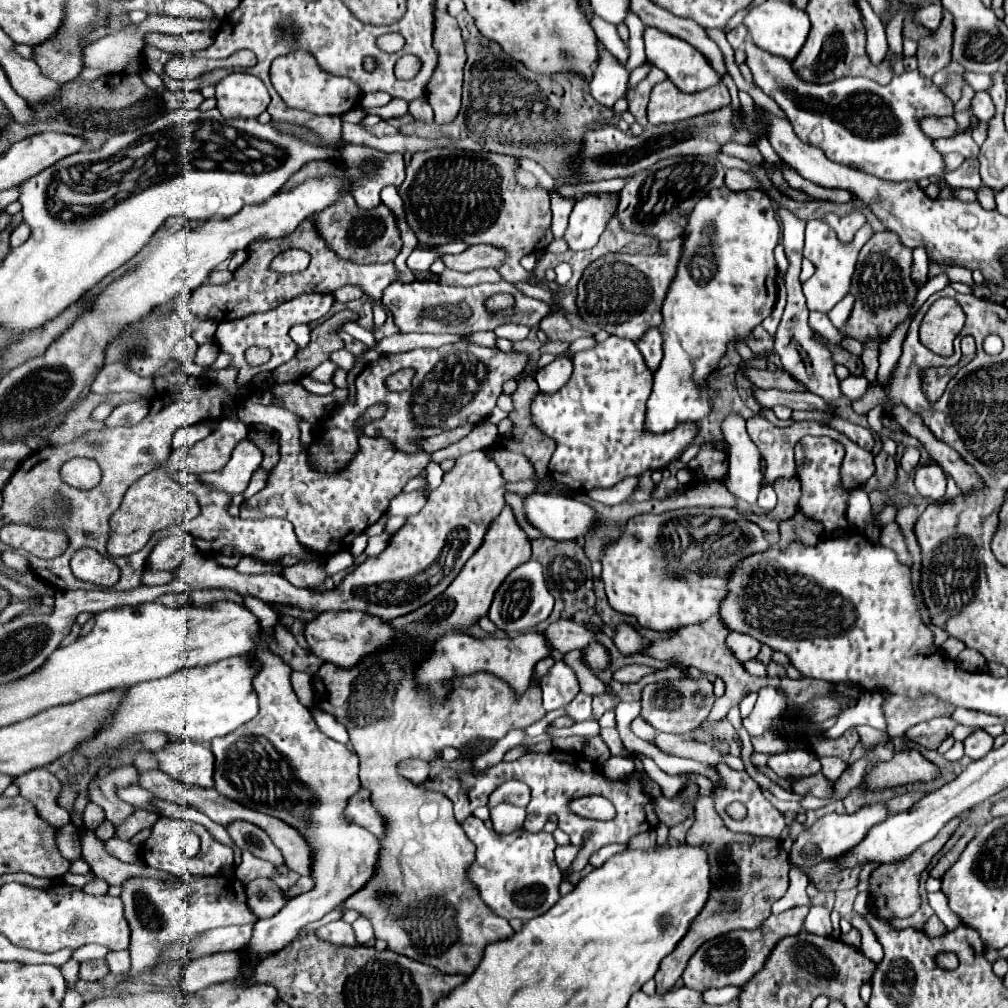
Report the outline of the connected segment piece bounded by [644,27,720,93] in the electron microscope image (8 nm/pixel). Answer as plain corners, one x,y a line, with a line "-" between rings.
646,27
644,43
646,43
646,57
648,57
648,61
652,61
654,67
662,69
668,75
668,79
676,87
680,87
680,91
696,93
696,91
702,91
706,87
712,87
712,85
720,83
720,75
712,69
708,59
698,49
694,49
690,43
680,41
678,37
672,37
668,33
656,31
654,27

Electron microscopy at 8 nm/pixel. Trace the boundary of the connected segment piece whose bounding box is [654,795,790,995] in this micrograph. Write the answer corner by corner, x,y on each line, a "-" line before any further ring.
698,797
696,801
694,825
686,835
686,843
692,847
704,845
708,851
712,891
708,893
708,903
702,907
700,915
692,921
692,927
680,939
670,955
666,955
656,971
656,993
668,993
686,969
688,959
696,949
716,935
724,935
734,929
756,929
770,915
770,907
788,889
788,853
778,839
760,839
744,833
732,833
726,829
718,813
714,811
714,801
710,797

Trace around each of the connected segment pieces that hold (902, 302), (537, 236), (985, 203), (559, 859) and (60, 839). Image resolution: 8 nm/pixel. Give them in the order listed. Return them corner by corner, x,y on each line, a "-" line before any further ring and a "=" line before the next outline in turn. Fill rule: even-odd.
882,231
872,235
872,239
862,247
856,271
852,277
852,293
856,297
854,311
848,323
842,327
846,337
856,341
866,339
886,339
890,331
908,315
908,305
916,297
916,287
910,279
912,251
900,245
898,237
890,231
=
436,147
424,153
414,153
410,165
406,167
406,179
400,185
398,193
404,201
406,223
410,231
422,245
440,245
450,241
464,241
466,245
484,243
499,249
504,249
506,258
502,266
496,271
504,281
518,283
518,281
531,282
531,285
547,283
535,274
529,274
520,264
520,259
528,253
536,253
538,249
546,249
552,243
552,229
550,229
550,197
548,191
542,187
524,189
514,179
516,163
512,157
498,155
498,153
474,153
458,147
=
980,187
978,191
976,191
976,199
978,199
978,203
984,207
984,209
994,209
994,191
992,189
988,189
988,187
=
574,845
556,847
556,863
558,863
558,867
560,867
560,871
562,871
562,877
564,877
564,879
568,877
568,867
572,865
572,861
574,861
576,853
578,853
578,847
574,847
=
69,824
57,830
57,846
66,859
73,863
81,857
81,843
76,835
76,827

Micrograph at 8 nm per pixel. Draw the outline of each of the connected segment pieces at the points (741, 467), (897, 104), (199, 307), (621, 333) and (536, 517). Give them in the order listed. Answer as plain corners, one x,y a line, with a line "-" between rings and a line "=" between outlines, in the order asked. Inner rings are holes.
736,413
728,415
722,423
724,439
730,445
728,451
728,475
724,477
724,485
728,491
754,505
758,501
762,489
762,473
760,473
760,453
752,439
746,433
744,419
=
746,43
746,65
750,67
754,75
754,83
766,95
770,95
786,113
796,135
804,143
820,147
828,155
828,159
836,163
844,163
848,167
856,167
864,173
870,173
888,181
920,181
922,177
934,175
934,177
942,177
954,189
968,187
976,191
982,185
980,175
978,175
978,159
966,159
956,171
948,171
944,163
944,155
934,147
934,141
928,135
924,135
924,131
920,131
920,119
952,115
954,101
942,89
938,89
932,79
924,79
918,69
904,71
902,75
894,77
884,87
866,77
844,77
826,85
816,85
816,83
804,83
796,79
792,73
790,61
770,55
768,51
758,49
754,43
-
816,129
820,129
820,141
808,141
810,133
=
304,221
296,231
284,235
284,237
276,237
276,239
256,239
250,243
248,251
248,259
234,271
234,277
230,283
222,283
222,285
210,285
204,283
202,287
198,287
192,297
190,297
190,309
198,315
204,315
216,323
222,321
232,321
232,319
240,319
246,317
250,313
262,313
262,311
270,311
274,307
278,307
280,303
300,295
300,293
334,293
344,285
356,285
364,291
364,295
372,301
378,303
382,297
382,291
398,281
398,271
394,261
386,263
386,265
356,265
356,263
348,263
344,259
340,259
338,255
334,255
326,243
316,235
312,223
-
286,249
304,249
306,253
310,253
310,265
304,271
298,271
296,275
276,275
276,271
270,269
272,259
=
682,239
664,241
654,255
614,253
594,261
578,283
578,309
588,325
598,325
610,335
638,341
648,327
662,325
662,301
676,273
=
554,493
524,495
524,513
530,525
556,541
574,541
586,537
596,513
574,497

